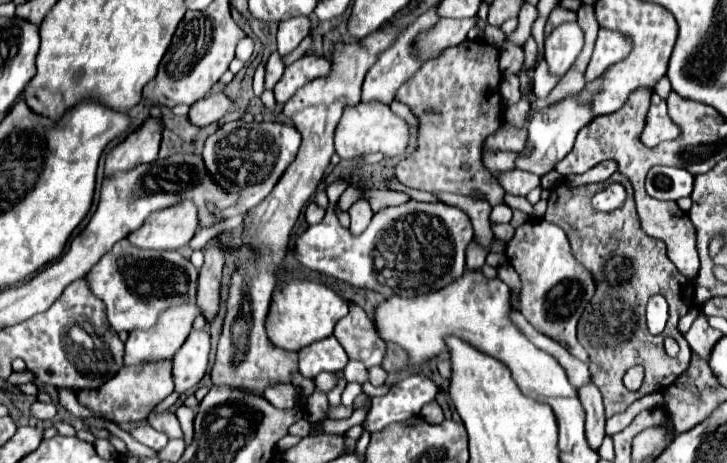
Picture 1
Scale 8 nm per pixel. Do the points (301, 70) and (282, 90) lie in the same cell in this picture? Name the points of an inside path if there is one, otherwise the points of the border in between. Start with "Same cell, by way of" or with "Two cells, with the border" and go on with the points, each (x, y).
Same cell, by way of (284, 90)

